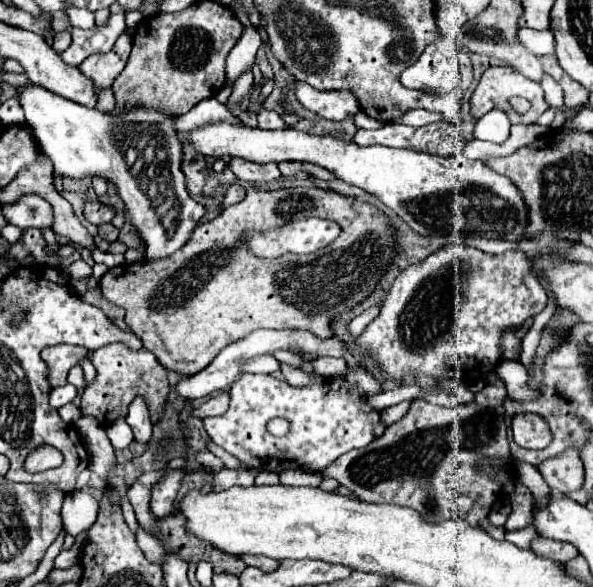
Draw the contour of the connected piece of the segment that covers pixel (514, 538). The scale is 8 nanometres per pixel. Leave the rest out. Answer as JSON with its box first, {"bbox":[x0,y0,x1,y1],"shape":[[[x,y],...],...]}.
{"bbox":[505,525,537,547],"shape":[[[533,525],[523,527],[523,529],[515,529],[515,531],[505,531],[505,539],[509,543],[519,545],[519,547],[529,547],[535,537],[537,537],[537,531],[535,531]]]}

